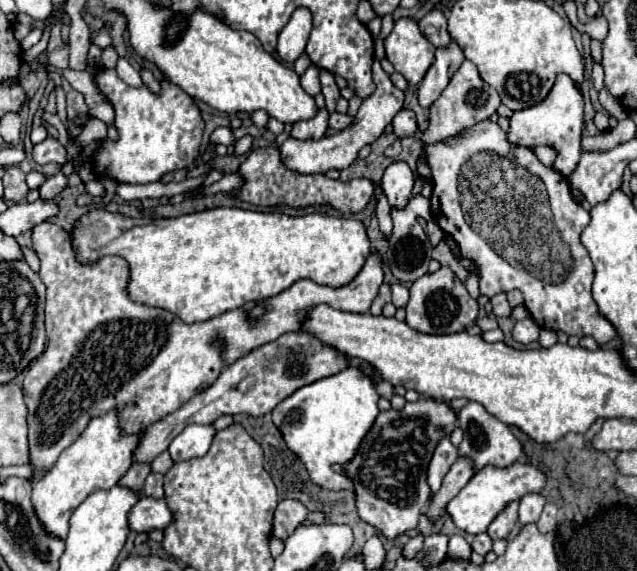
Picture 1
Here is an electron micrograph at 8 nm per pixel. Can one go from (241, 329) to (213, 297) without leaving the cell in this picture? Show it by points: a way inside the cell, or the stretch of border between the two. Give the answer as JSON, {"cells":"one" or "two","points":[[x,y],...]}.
{"cells":"two","points":[[134,302],[168,310],[176,314],[187,324],[206,322],[225,312],[247,307]]}

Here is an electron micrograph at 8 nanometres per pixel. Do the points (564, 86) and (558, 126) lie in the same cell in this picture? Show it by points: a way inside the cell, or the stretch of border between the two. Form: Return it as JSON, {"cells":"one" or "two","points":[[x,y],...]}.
{"cells":"one","points":[[552,106]]}

